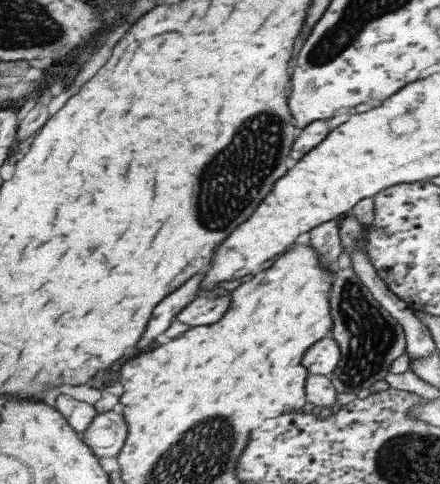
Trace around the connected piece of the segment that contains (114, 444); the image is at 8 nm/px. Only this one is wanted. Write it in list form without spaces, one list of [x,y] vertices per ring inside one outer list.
[[[112,410],[96,414],[83,431],[82,441],[98,458],[116,456],[126,437],[126,424],[122,415]]]

